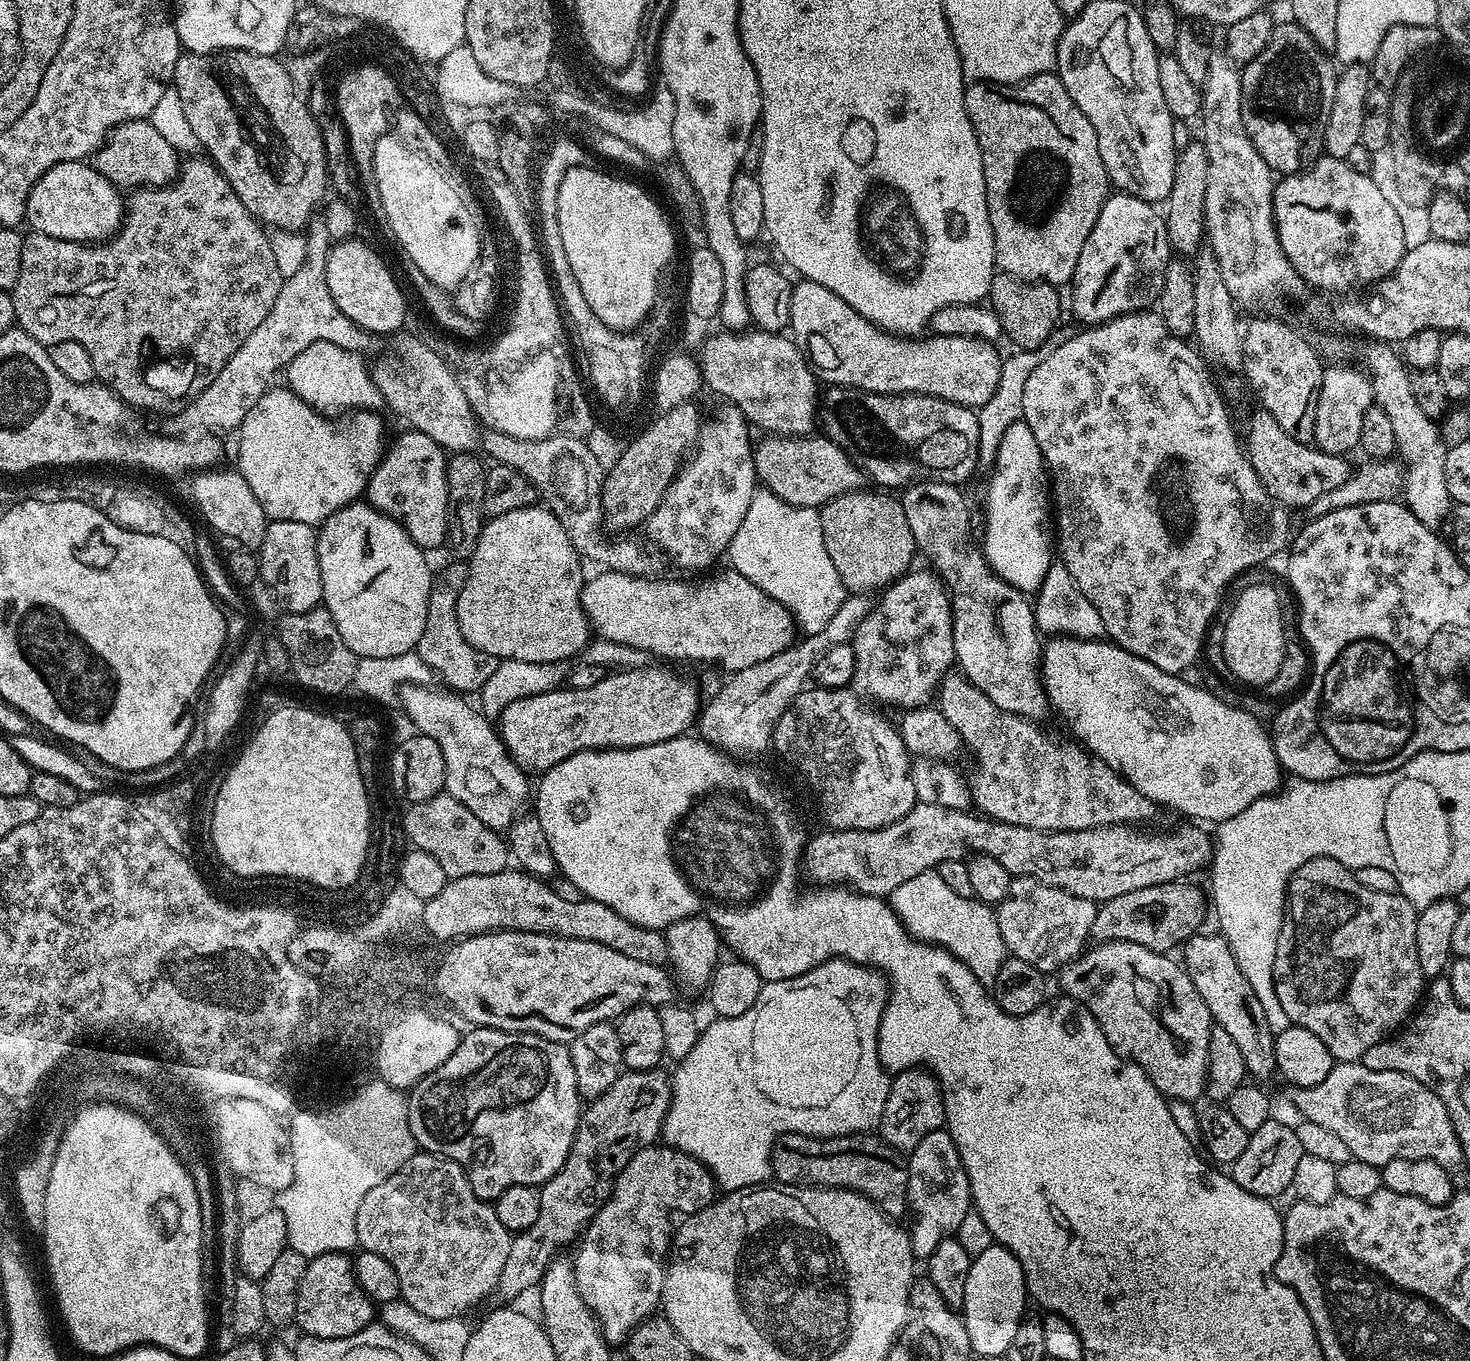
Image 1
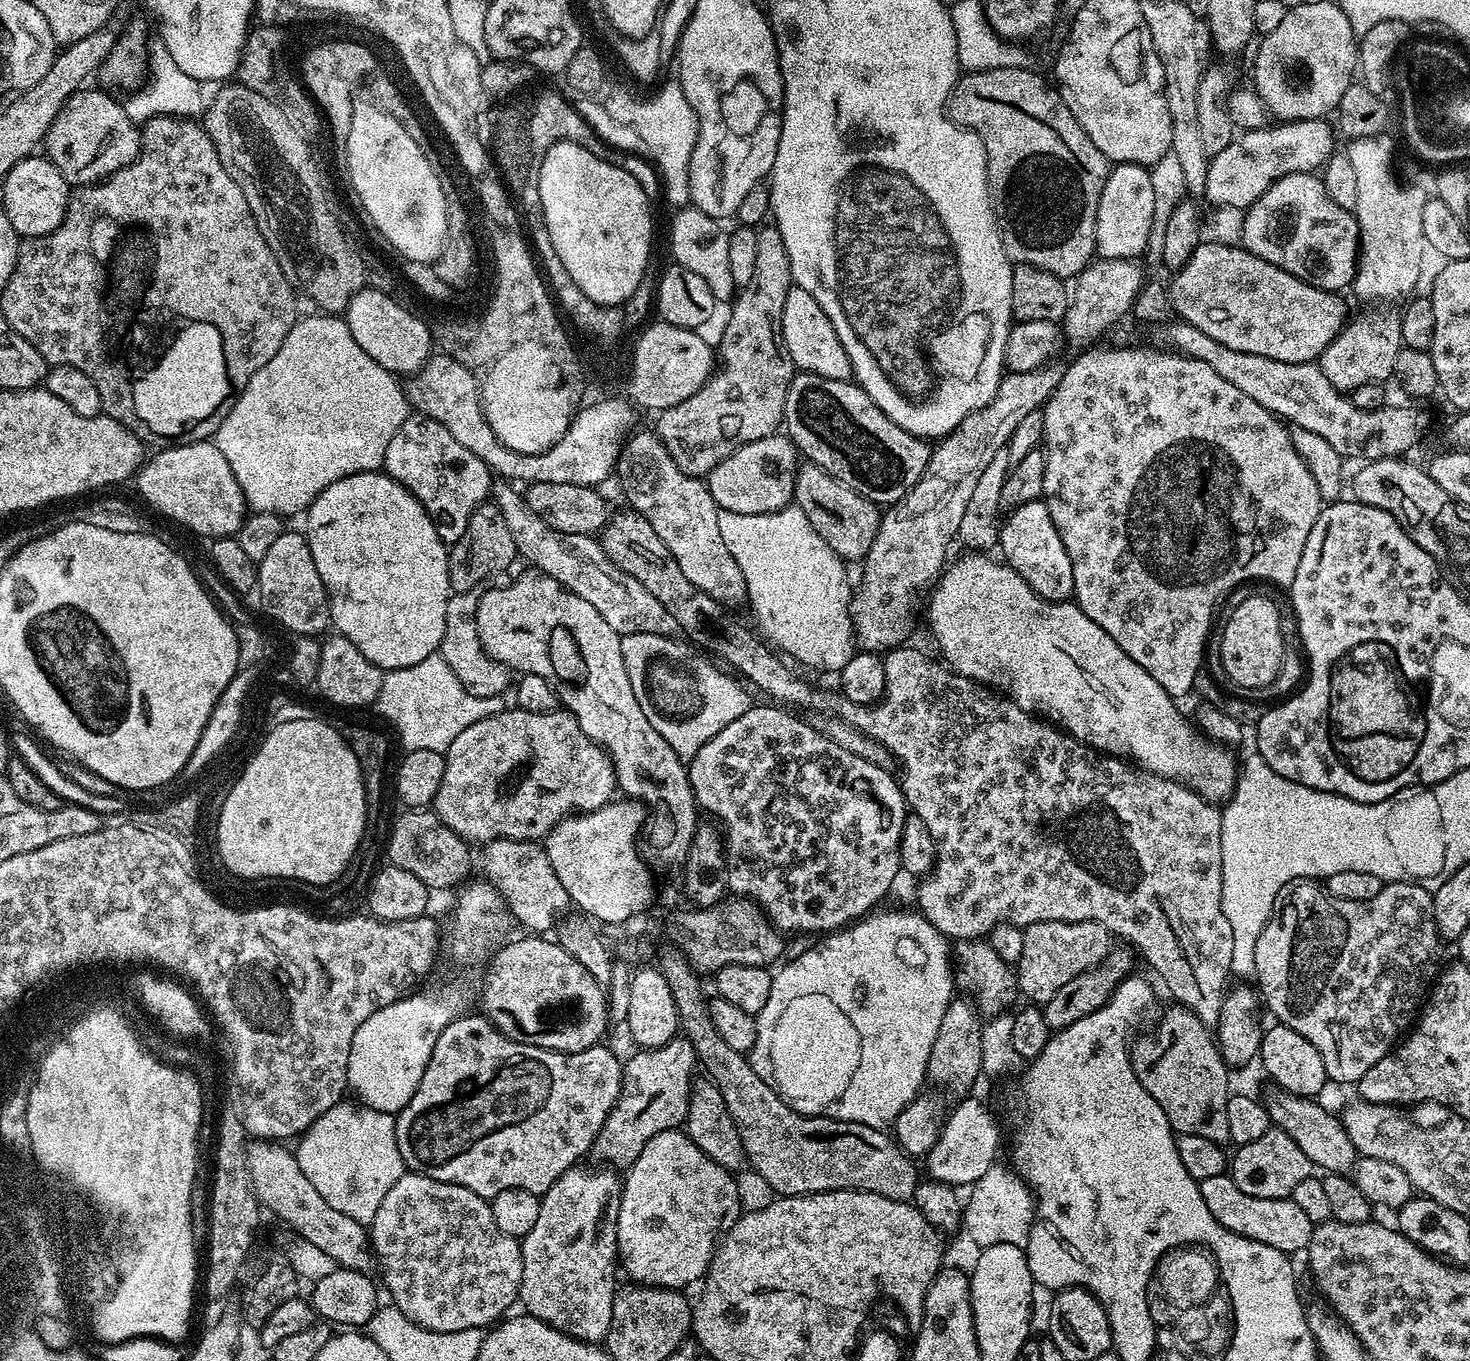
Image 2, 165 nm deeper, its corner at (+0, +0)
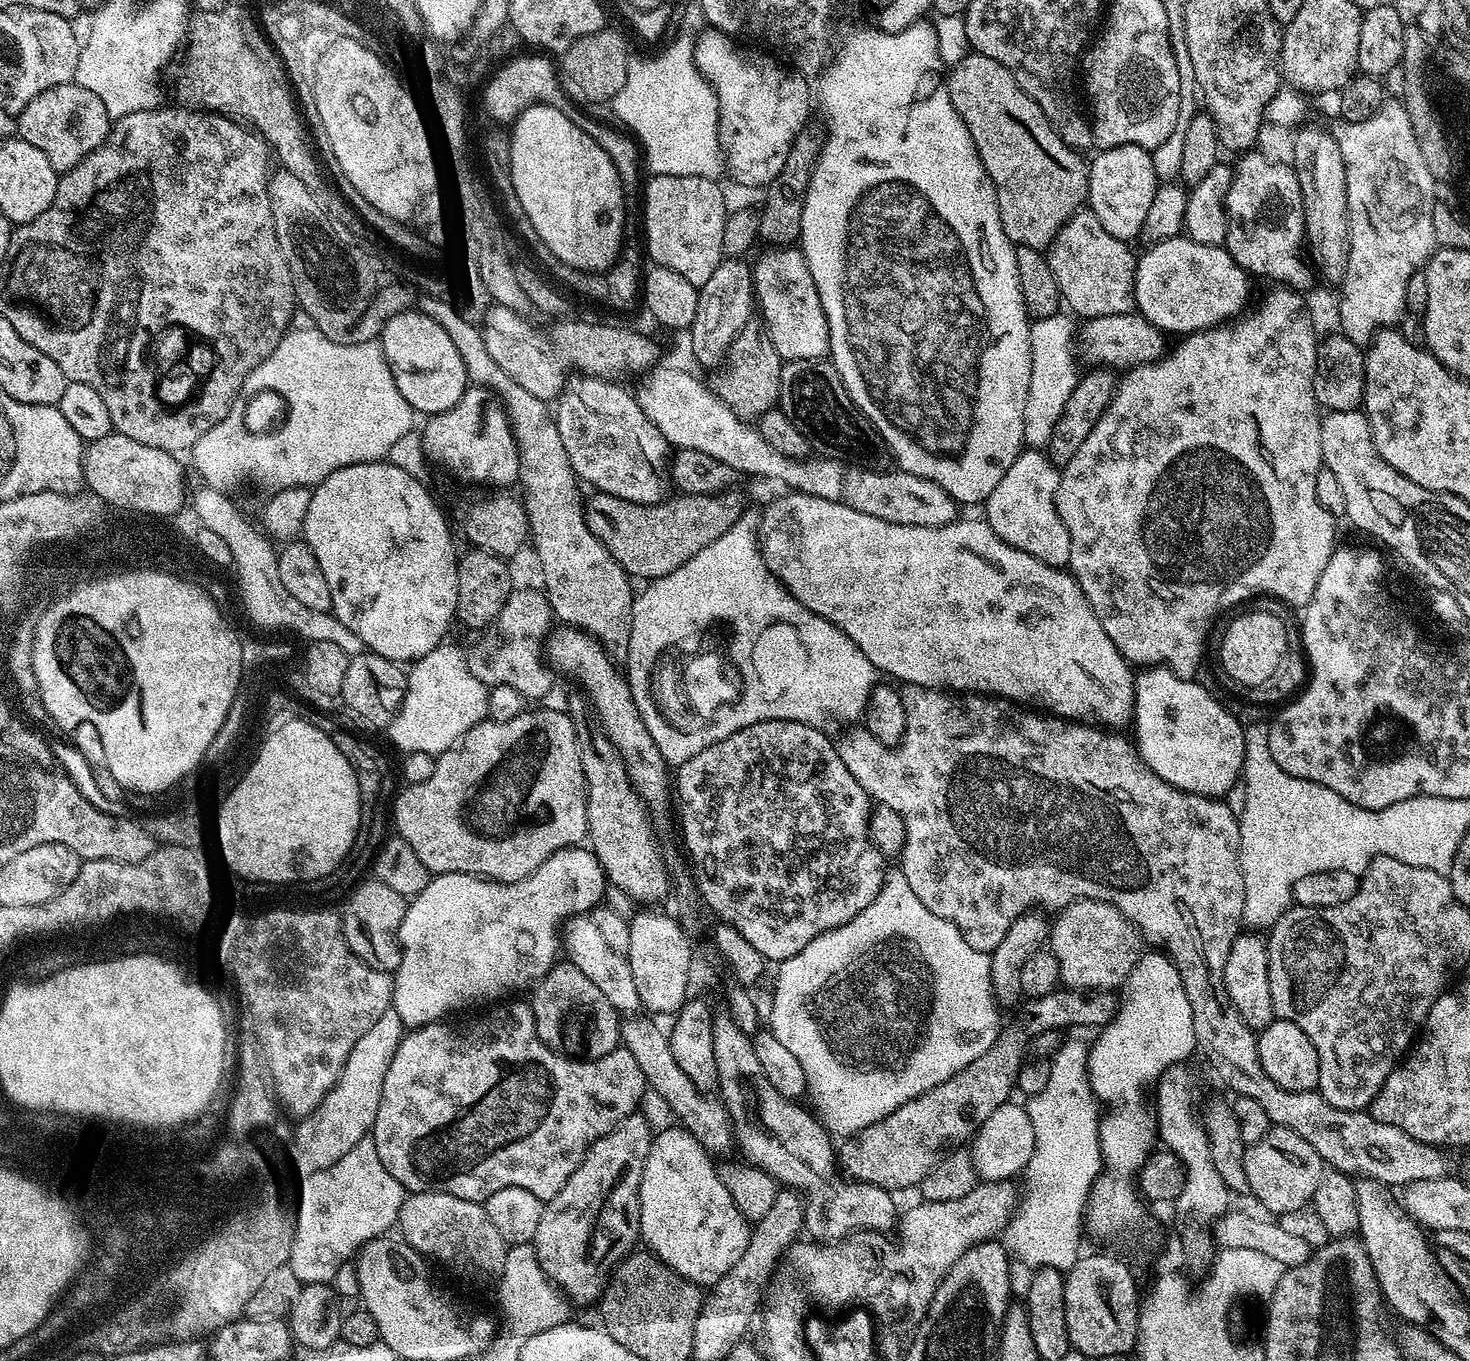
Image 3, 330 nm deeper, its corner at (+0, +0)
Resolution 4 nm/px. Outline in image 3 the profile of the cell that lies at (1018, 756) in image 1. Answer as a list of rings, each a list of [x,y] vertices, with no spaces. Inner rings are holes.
[[[906,684],[903,685],[902,695],[906,724],[905,734],[899,745],[896,747],[883,745],[868,732],[866,727],[852,726],[845,731],[849,732],[840,741],[838,739],[835,741],[834,747],[836,753],[842,758],[842,762],[846,762],[846,770],[850,770],[854,778],[858,778],[858,786],[866,790],[868,797],[876,804],[890,806],[890,810],[894,810],[902,818],[906,838],[904,851],[900,853],[898,863],[900,863],[900,872],[904,875],[905,882],[908,883],[907,891],[913,900],[922,902],[922,906],[926,906],[930,914],[953,924],[962,934],[962,938],[966,938],[966,942],[974,946],[974,950],[989,954],[995,950],[998,942],[1002,942],[1002,938],[1006,938],[1006,930],[1010,930],[1010,926],[1014,926],[1014,922],[1024,912],[1039,908],[1059,910],[1076,900],[1101,900],[1114,906],[1140,931],[1141,937],[1147,943],[1148,940],[1152,943],[1149,945],[1159,946],[1166,950],[1176,963],[1176,969],[1180,971],[1184,979],[1186,998],[1190,998],[1190,1010],[1194,1018],[1194,1034],[1199,1055],[1204,1055],[1212,1063],[1217,1078],[1232,1091],[1232,1094],[1254,1098],[1254,1102],[1262,1102],[1262,1107],[1266,1109],[1266,1114],[1270,1114],[1275,1127],[1294,1130],[1294,1134],[1306,1138],[1306,1142],[1310,1142],[1310,1146],[1318,1150],[1318,1154],[1329,1169],[1346,1172],[1353,1178],[1377,1180],[1389,1186],[1403,1186],[1414,1182],[1430,1182],[1449,1175],[1447,1156],[1449,1153],[1443,1147],[1427,1144],[1418,1138],[1410,1138],[1406,1130],[1398,1130],[1398,1126],[1390,1122],[1378,1122],[1378,1118],[1374,1118],[1367,1111],[1338,1110],[1330,1106],[1330,1102],[1326,1102],[1326,1098],[1322,1098],[1319,1091],[1282,1090],[1282,1086],[1278,1086],[1278,1082],[1273,1082],[1266,1074],[1266,1070],[1262,1070],[1262,1062],[1258,1058],[1256,1045],[1257,1033],[1245,1022],[1242,1014],[1238,1014],[1238,1010],[1232,1005],[1230,994],[1226,994],[1226,978],[1224,977],[1226,957],[1230,954],[1230,946],[1242,931],[1246,890],[1240,869],[1240,821],[1230,812],[1223,799],[1199,796],[1170,786],[1170,782],[1158,778],[1154,770],[1145,766],[1144,761],[1140,759],[1140,753],[1136,751],[1129,737],[1127,740],[1126,737],[1120,736],[1124,734],[1117,734],[1115,731],[1105,730],[1100,726],[1081,724],[1063,718],[1049,718],[1039,711],[1017,706],[1011,700],[993,698],[987,694],[957,694],[951,690]],[[1215,964],[1216,976],[1208,976],[1208,968],[1214,967]]]

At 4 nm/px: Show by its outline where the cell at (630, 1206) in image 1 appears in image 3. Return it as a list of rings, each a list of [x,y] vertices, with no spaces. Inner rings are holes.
[[[679,1126],[664,1128],[652,1137],[652,1149],[646,1158],[640,1183],[640,1235],[652,1255],[679,1276],[686,1277],[697,1286],[716,1284],[746,1254],[750,1224],[738,1206],[732,1201],[730,1192],[720,1181],[720,1174],[713,1157],[694,1137]]]

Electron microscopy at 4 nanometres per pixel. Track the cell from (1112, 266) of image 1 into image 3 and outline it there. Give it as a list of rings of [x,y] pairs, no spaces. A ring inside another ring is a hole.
[[[1118,146],[1105,148],[1095,153],[1097,156],[1088,164],[1088,198],[1087,207],[1102,222],[1102,230],[1106,234],[1114,234],[1114,238],[1125,242],[1135,241],[1142,230],[1142,222],[1146,222],[1146,213],[1150,211],[1150,202],[1154,202],[1154,194],[1158,187],[1156,181],[1156,164],[1152,161],[1153,153],[1138,146]]]

